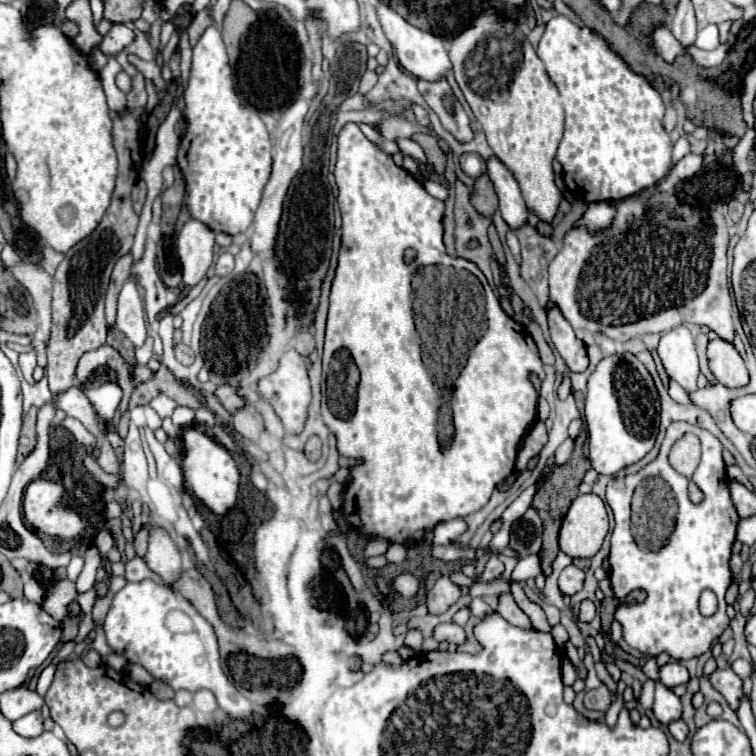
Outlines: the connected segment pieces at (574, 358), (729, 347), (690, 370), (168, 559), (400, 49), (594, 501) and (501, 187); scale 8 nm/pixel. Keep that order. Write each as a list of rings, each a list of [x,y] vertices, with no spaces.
[[[551,309],[547,311],[549,317],[549,333],[555,349],[561,353],[563,361],[573,373],[581,373],[589,367],[589,355],[587,355],[587,345],[575,335],[573,327],[559,315],[559,311]]]
[[[719,337],[709,341],[707,359],[709,359],[709,369],[711,369],[713,377],[721,385],[725,385],[729,389],[737,389],[737,387],[745,387],[749,383],[747,365],[733,343],[719,339]]]
[[[685,325],[663,333],[659,341],[659,357],[669,379],[677,381],[689,393],[697,389],[699,361],[693,337]]]
[[[149,527],[149,531],[151,537],[149,537],[149,549],[145,561],[151,571],[161,575],[163,581],[171,585],[181,573],[181,553],[165,531],[153,527]]]
[[[379,5],[379,7],[377,7],[377,13],[379,13],[379,21],[381,21],[381,25],[383,25],[383,31],[385,31],[387,39],[391,41],[391,45],[393,45],[393,49],[395,49],[395,57],[399,59],[401,67],[403,67],[407,73],[415,75],[417,79],[431,81],[431,83],[441,81],[441,79],[447,77],[447,71],[451,71],[451,61],[449,61],[449,57],[447,57],[447,51],[445,51],[445,47],[443,47],[441,37],[437,37],[437,35],[433,35],[433,33],[427,33],[427,31],[423,31],[423,29],[419,29],[419,27],[409,25],[399,13],[391,11],[389,7]]]
[[[577,495],[559,533],[559,549],[569,557],[593,557],[609,531],[605,503],[595,495]]]
[[[499,159],[487,161],[487,173],[499,195],[499,211],[503,215],[503,221],[511,229],[523,227],[527,223],[529,207],[525,205],[525,199],[521,195],[521,189],[517,185],[513,173]]]

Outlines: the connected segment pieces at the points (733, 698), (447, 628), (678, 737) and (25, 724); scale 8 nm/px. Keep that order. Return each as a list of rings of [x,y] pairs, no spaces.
[[[717,669],[711,677],[709,677],[711,685],[727,699],[729,707],[733,711],[739,709],[739,701],[743,697],[743,681],[739,675],[733,673],[733,669]]]
[[[441,623],[433,629],[433,637],[441,643],[441,641],[447,641],[447,643],[463,643],[465,641],[465,631],[463,627],[455,625],[455,623]]]
[[[675,721],[675,723],[671,723],[669,725],[669,733],[675,737],[675,741],[679,741],[679,743],[683,743],[685,739],[687,739],[687,735],[689,735],[689,729],[687,729],[687,725],[685,725],[685,721]]]
[[[33,711],[21,719],[17,719],[13,723],[15,731],[19,731],[19,735],[27,735],[27,737],[35,737],[43,733],[43,717],[41,711]]]

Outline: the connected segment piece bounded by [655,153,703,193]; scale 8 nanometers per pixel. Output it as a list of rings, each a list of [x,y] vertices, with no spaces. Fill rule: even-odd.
[[[695,153],[685,155],[685,157],[673,167],[673,171],[671,171],[663,181],[659,181],[659,185],[655,187],[656,192],[675,191],[675,187],[677,187],[681,181],[685,181],[685,179],[693,177],[695,173],[699,173],[701,167],[703,167],[703,155],[695,155]]]

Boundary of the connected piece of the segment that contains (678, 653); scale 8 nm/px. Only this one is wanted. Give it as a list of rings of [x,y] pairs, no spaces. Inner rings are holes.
[[[671,423],[655,461],[645,465],[635,475],[611,479],[607,485],[607,503],[615,515],[609,553],[609,581],[613,595],[623,599],[633,589],[645,589],[647,593],[645,601],[641,603],[617,605],[615,621],[619,621],[623,627],[625,643],[649,657],[657,657],[659,653],[669,653],[675,661],[699,657],[711,649],[711,645],[729,625],[729,617],[725,615],[725,593],[733,583],[729,557],[739,515],[729,495],[725,461],[721,453],[721,441],[707,429],[689,423]],[[681,433],[695,433],[703,447],[701,463],[691,479],[677,473],[667,461],[667,453],[671,451],[673,443],[683,437]],[[689,481],[695,481],[705,493],[705,501],[701,505],[693,505],[689,501]],[[703,589],[715,591],[719,599],[719,609],[713,617],[703,617],[697,609],[697,599]]]

